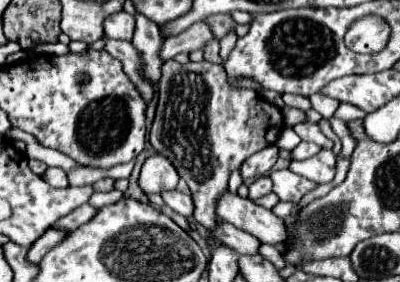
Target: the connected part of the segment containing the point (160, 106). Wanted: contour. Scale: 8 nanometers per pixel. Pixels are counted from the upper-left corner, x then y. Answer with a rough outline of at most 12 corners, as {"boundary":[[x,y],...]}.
{"boundary":[[163,63],[149,143],[209,231],[283,115],[221,65]]}

